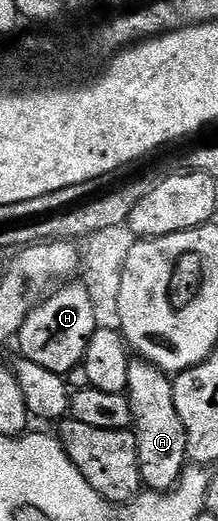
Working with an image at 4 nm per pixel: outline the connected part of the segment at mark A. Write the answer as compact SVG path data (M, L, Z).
M135 357L128 365L128 381L125 392L131 410L130 430L137 437L137 457L142 486L149 491L174 489L179 484L187 457L187 434L181 417L177 417L177 405L173 401L173 379L168 372L142 357Z

